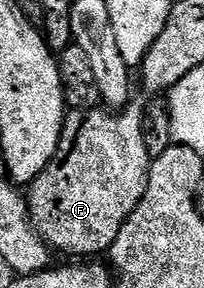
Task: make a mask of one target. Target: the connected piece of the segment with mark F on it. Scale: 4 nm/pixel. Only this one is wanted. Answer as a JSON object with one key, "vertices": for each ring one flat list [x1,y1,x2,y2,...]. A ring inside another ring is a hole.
{"vertices":[[137,101,120,108,119,113,73,109,66,114,55,157,27,187,33,228,54,252,101,257,119,237,119,229,149,184,151,156,145,144,144,122,145,112]]}

